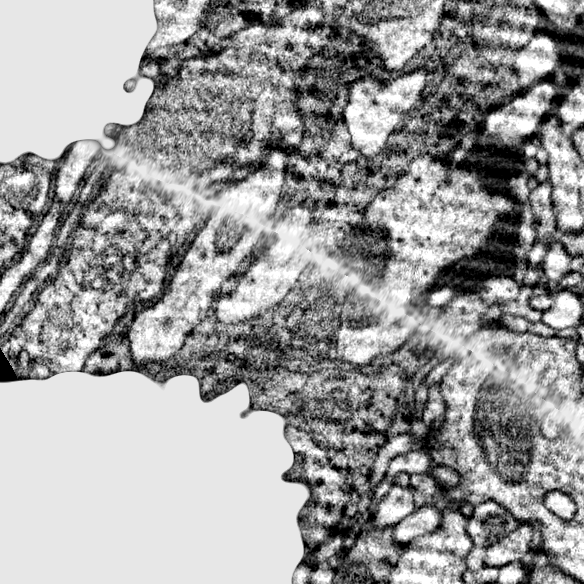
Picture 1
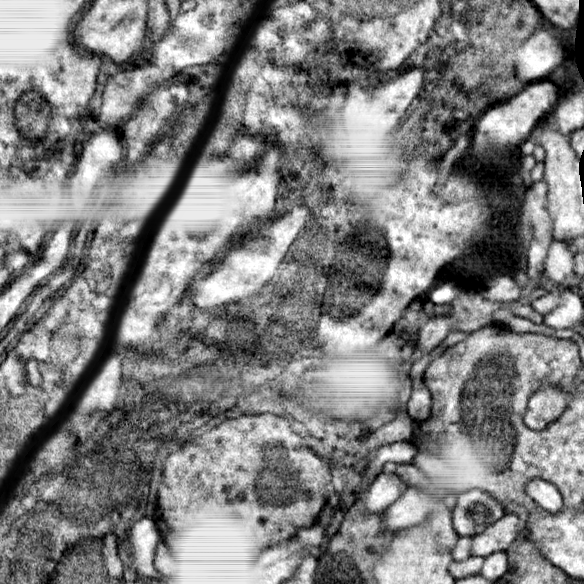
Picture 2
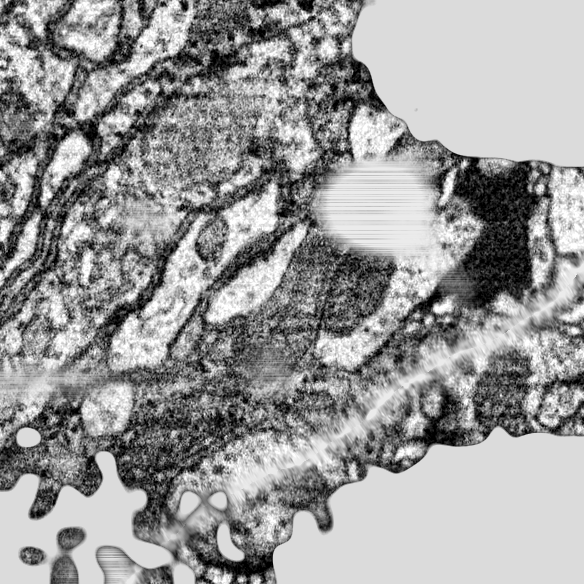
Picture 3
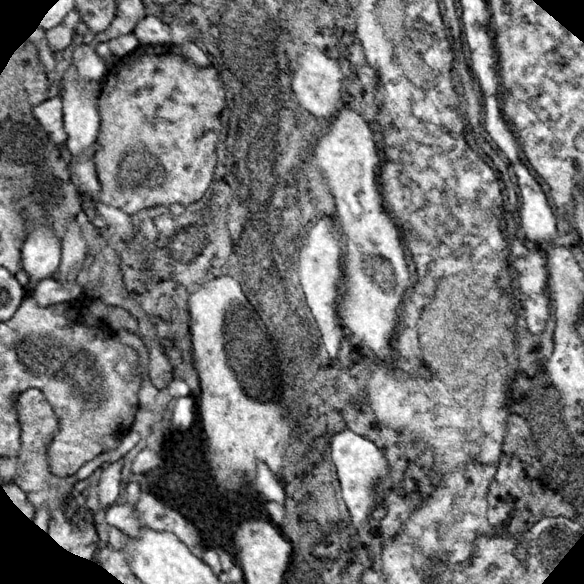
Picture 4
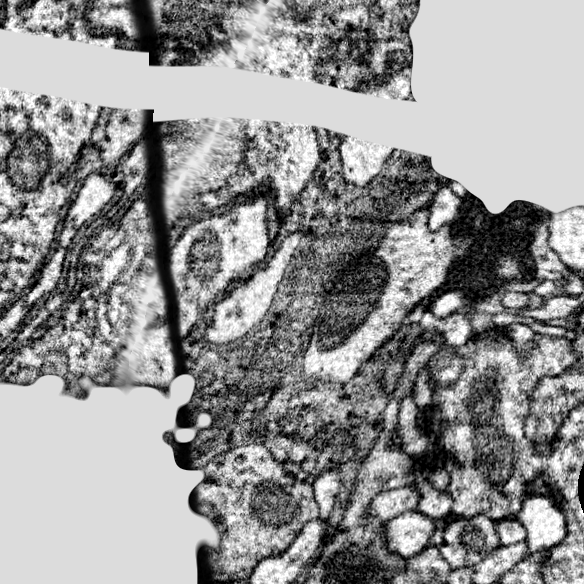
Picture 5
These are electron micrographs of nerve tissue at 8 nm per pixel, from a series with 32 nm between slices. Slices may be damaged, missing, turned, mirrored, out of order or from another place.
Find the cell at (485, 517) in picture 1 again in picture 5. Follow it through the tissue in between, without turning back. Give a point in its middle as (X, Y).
(469, 540)

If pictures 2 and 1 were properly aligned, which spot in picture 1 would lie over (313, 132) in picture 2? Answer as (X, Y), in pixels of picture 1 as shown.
(316, 134)

